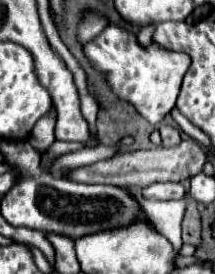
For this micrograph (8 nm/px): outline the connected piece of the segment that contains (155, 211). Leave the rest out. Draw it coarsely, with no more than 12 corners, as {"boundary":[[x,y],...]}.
{"boundary":[[128,188],[140,202],[154,228],[180,250],[180,222],[188,200],[146,200]]}

